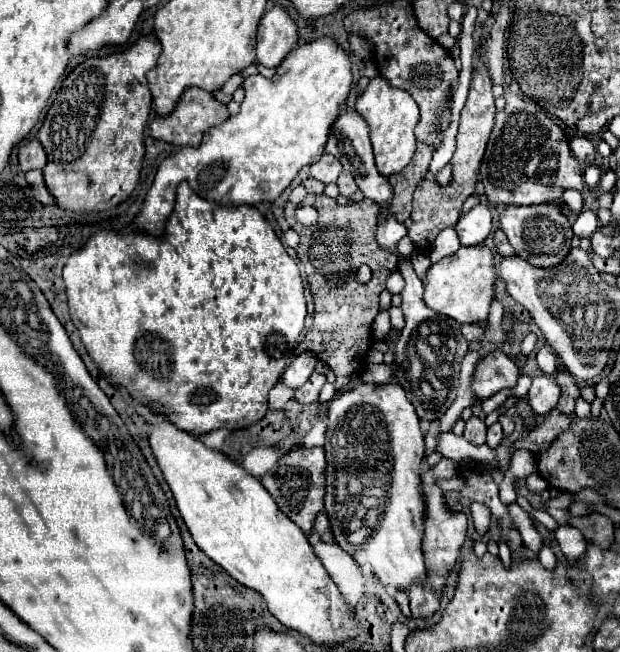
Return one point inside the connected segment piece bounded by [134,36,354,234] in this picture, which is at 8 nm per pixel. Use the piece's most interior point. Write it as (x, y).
(283, 124)

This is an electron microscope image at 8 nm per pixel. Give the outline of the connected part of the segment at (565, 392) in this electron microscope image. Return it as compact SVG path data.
M558 370L558 378L556 378L558 386L562 388L562 396L568 396L572 400L576 400L580 396L580 390L576 386L576 380L570 374L564 374L564 370Z

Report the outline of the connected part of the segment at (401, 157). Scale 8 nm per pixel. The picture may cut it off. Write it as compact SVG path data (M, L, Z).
M382 76L370 80L368 88L356 100L356 112L368 122L370 126L370 140L374 146L376 168L382 176L390 176L400 172L416 152L416 138L414 126L420 120L418 104L406 94L406 90L390 86L390 82Z

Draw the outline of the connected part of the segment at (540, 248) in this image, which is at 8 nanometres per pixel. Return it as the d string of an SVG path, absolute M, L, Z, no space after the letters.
M506 206L506 210L500 214L500 228L506 232L516 254L536 268L558 266L560 262L564 262L566 254L572 248L572 226L568 218L562 214L562 210L558 210L558 206Z

